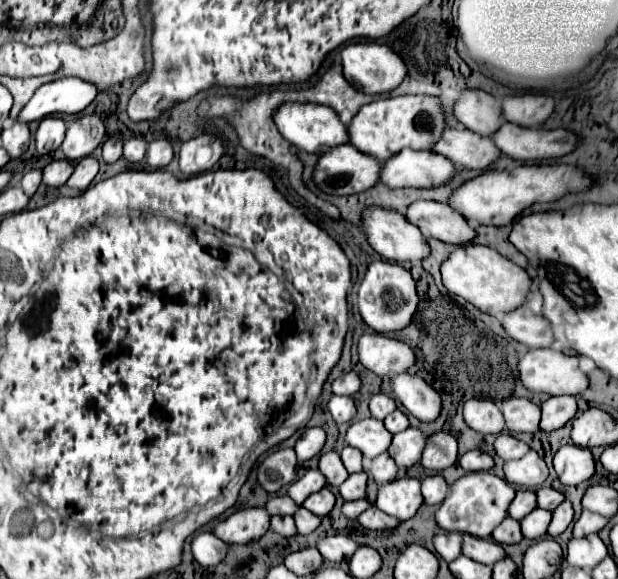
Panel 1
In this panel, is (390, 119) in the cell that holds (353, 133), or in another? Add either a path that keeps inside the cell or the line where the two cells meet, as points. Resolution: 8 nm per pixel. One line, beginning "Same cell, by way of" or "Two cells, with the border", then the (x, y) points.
Same cell, by way of (354, 132), (378, 131)

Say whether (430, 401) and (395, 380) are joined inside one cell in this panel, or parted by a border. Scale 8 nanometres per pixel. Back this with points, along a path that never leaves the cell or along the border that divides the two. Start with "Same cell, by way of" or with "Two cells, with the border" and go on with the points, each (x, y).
Same cell, by way of (428, 394)

